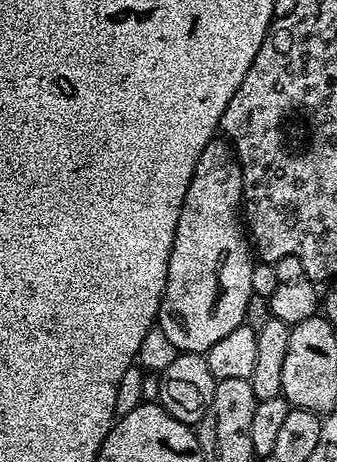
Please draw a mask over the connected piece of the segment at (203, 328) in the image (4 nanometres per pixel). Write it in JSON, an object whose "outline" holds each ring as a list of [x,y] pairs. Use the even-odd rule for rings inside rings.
{"outline":[[[214,140],[203,148],[191,184],[187,184],[187,196],[183,196],[165,295],[157,313],[156,325],[178,352],[204,355],[211,344],[243,325],[249,301],[255,298],[251,288],[254,265],[255,254],[243,225],[241,164],[228,141]]]}

